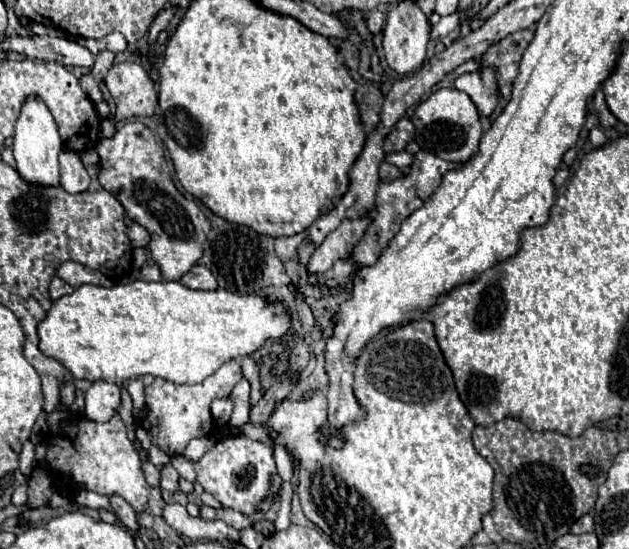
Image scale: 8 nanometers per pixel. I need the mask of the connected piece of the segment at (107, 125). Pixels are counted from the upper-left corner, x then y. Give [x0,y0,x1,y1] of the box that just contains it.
[100,63,158,138]

